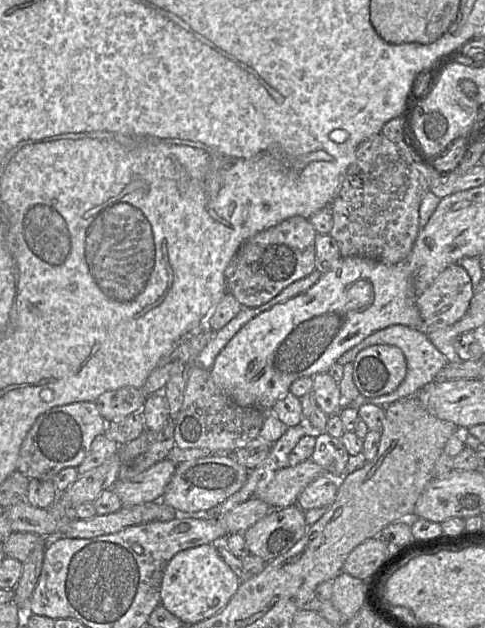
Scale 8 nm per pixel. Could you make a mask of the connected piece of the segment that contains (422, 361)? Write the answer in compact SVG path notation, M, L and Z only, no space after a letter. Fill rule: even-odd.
M400 324L391 325L374 332L373 334L365 338L362 342L360 342L358 345L345 352L337 360L337 362L342 366L347 363L353 363L360 351L373 345L391 345L400 348L406 359L407 373L402 383L392 393L370 399L364 398L361 395L361 397L356 403L351 404L356 405L357 407L363 403L372 403L386 408L388 405L394 403L397 400L411 396L426 384L438 379L438 374L440 370L448 363L446 357L432 344L432 342L429 340L425 333L420 330Z

